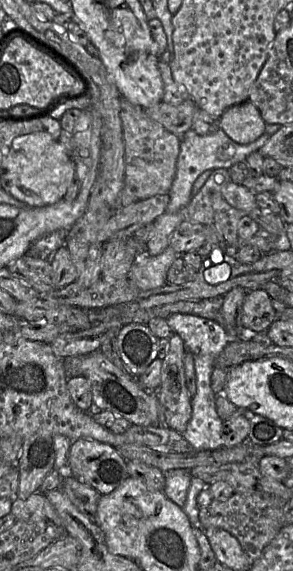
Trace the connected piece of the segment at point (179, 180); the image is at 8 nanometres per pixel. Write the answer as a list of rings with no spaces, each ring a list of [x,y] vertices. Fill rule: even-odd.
[[[221,128],[204,136],[197,134],[193,129],[186,131],[181,136],[176,173],[168,193],[170,201],[166,212],[176,213],[187,207],[192,198],[193,184],[204,171],[219,168],[229,169],[236,163],[244,162],[251,153],[258,151],[268,140],[268,137],[262,137],[249,144],[239,144],[229,138]]]

